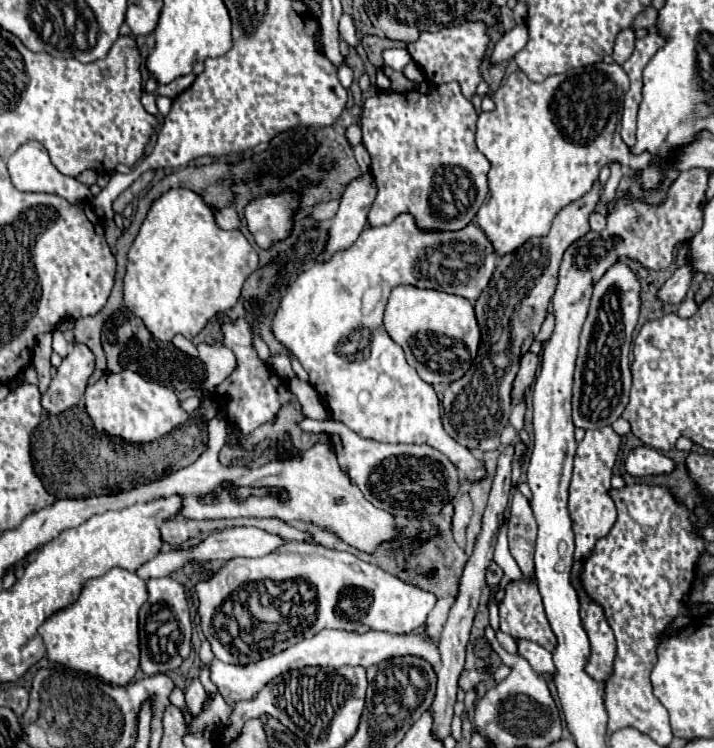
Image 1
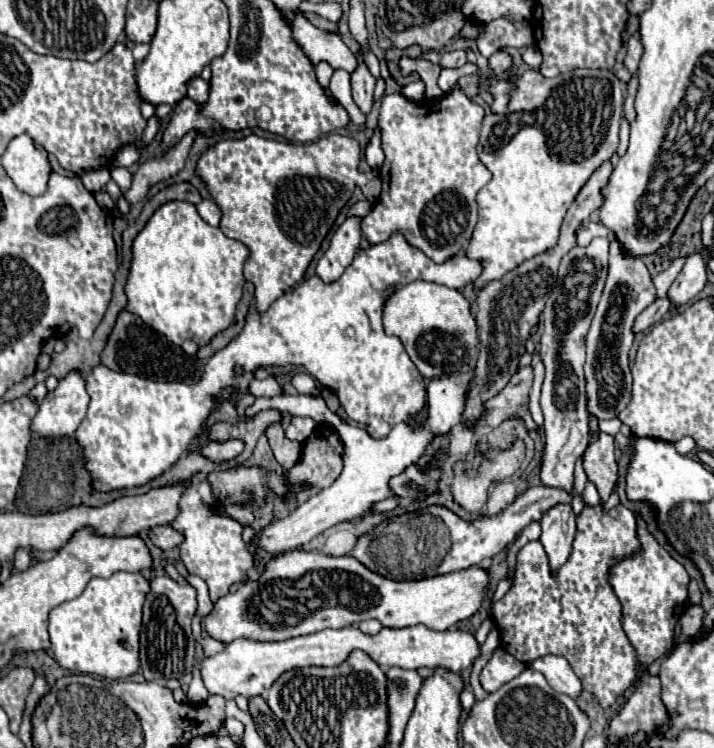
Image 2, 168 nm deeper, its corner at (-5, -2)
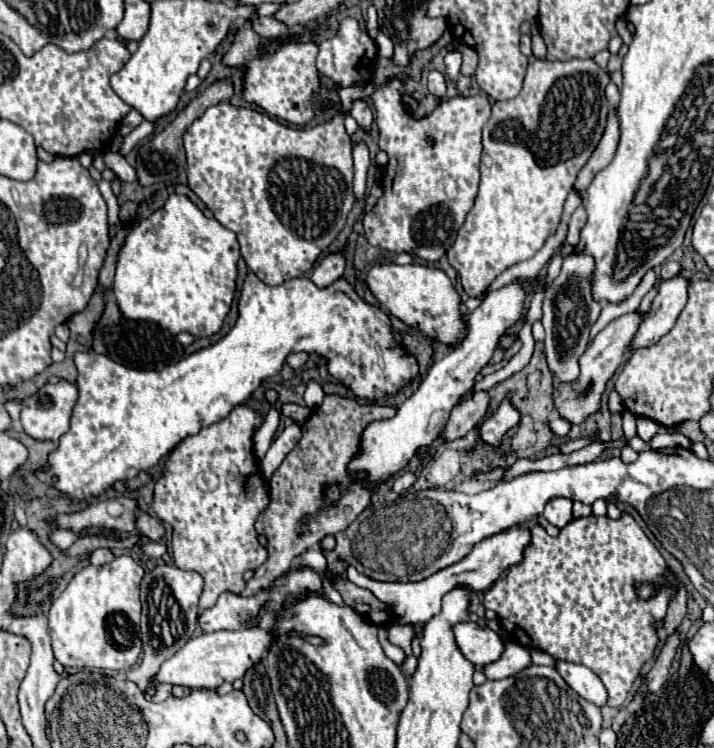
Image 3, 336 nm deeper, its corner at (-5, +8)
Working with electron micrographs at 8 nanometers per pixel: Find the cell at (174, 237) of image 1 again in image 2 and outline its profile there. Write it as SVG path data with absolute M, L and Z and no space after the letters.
M170 201L150 217L132 247L134 259L126 283L126 309L130 313L166 335L174 345L182 345L188 337L206 345L218 331L232 325L246 283L242 269L250 257L244 243L228 239L218 227L210 227L192 203Z

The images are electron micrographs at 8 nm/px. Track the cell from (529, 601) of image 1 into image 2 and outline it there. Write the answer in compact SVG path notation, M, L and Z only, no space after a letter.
M598 433L598 439L592 441L584 451L582 467L588 475L588 481L596 485L602 503L598 507L584 507L582 513L576 517L578 533L574 539L570 559L556 573L550 573L542 543L530 541L528 545L524 545L522 551L518 553L514 583L512 583L510 591L500 601L496 601L492 605L492 613L494 613L496 627L500 631L502 649L506 649L510 655L514 655L522 663L530 663L530 661L544 657L548 653L562 655L564 659L568 659L572 671L582 681L582 687L586 691L590 691L592 695L596 695L600 699L602 707L612 707L622 697L622 693L632 685L632 681L636 677L636 671L634 671L636 653L634 653L634 647L630 645L630 641L622 629L620 601L614 595L612 587L608 585L608 569L616 561L620 561L622 557L632 555L640 547L640 543L636 539L636 519L628 507L616 505L608 511L602 509L604 503L608 501L610 493L614 491L616 479L618 479L618 463L614 457L614 435Z

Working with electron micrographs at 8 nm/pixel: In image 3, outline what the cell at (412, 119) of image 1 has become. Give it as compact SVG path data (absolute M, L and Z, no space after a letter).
M392 79L382 85L374 85L372 103L376 109L376 123L380 129L380 149L390 157L384 169L382 187L384 195L378 199L374 209L364 217L366 239L392 253L414 253L424 261L438 261L446 255L448 247L454 243L458 229L462 227L468 211L474 205L480 181L480 155L482 155L482 127L490 119L490 103L486 95L474 97L454 97L442 101L428 117L414 119L400 101L402 83Z

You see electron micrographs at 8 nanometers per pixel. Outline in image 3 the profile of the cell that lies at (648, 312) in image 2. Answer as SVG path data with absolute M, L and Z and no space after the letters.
M628 313L622 315L614 321L610 321L586 347L586 351L582 353L582 357L578 359L580 365L580 375L578 381L566 383L566 385L554 385L554 407L558 411L558 415L562 419L566 419L572 425L580 425L584 423L588 417L592 417L594 413L600 411L602 405L602 393L606 389L608 379L614 375L614 371L618 369L624 351L628 349L630 339L634 337L634 333L638 331L638 325L642 321L640 313Z

